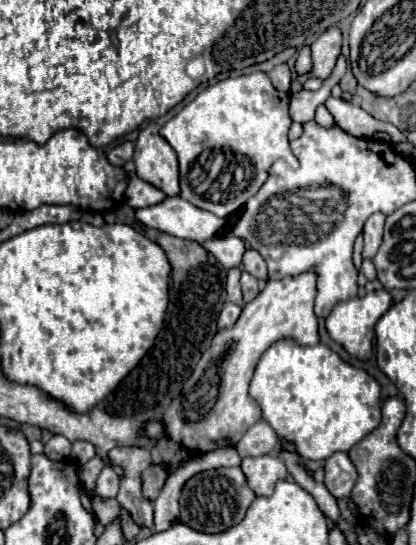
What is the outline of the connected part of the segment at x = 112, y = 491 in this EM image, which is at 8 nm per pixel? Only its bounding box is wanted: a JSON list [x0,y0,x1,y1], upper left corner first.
[96,467,120,499]

